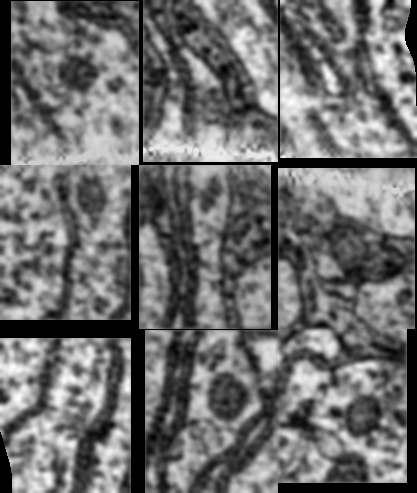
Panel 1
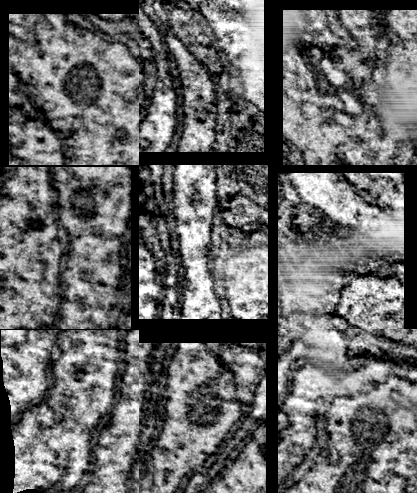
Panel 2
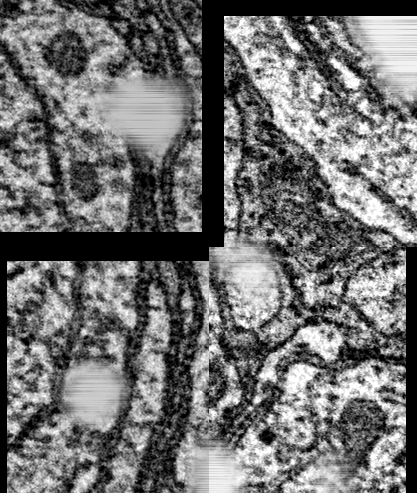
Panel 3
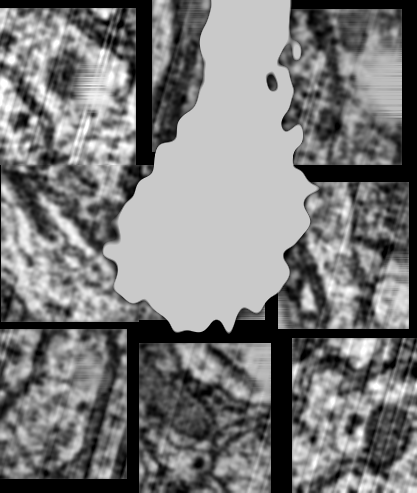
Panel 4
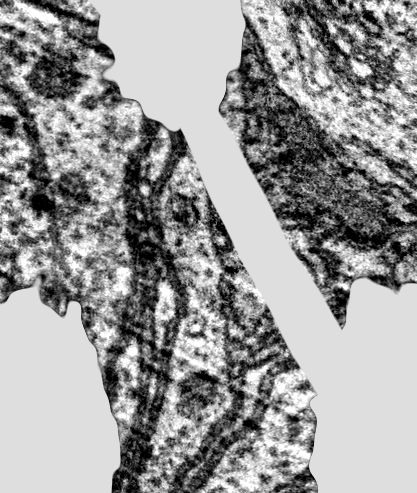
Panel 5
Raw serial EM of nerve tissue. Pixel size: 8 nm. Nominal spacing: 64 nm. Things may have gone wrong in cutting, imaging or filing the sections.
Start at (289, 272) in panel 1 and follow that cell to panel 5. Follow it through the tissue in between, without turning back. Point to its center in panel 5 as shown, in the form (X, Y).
(249, 298)

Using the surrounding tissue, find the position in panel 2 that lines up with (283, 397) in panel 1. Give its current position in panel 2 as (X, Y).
(285, 407)

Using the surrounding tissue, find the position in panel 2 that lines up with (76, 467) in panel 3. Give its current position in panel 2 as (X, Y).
(71, 454)

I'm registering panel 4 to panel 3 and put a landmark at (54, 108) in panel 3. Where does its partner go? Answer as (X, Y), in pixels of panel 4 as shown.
(57, 131)

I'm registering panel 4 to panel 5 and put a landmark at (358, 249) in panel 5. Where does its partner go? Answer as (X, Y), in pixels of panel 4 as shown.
(180, 444)

